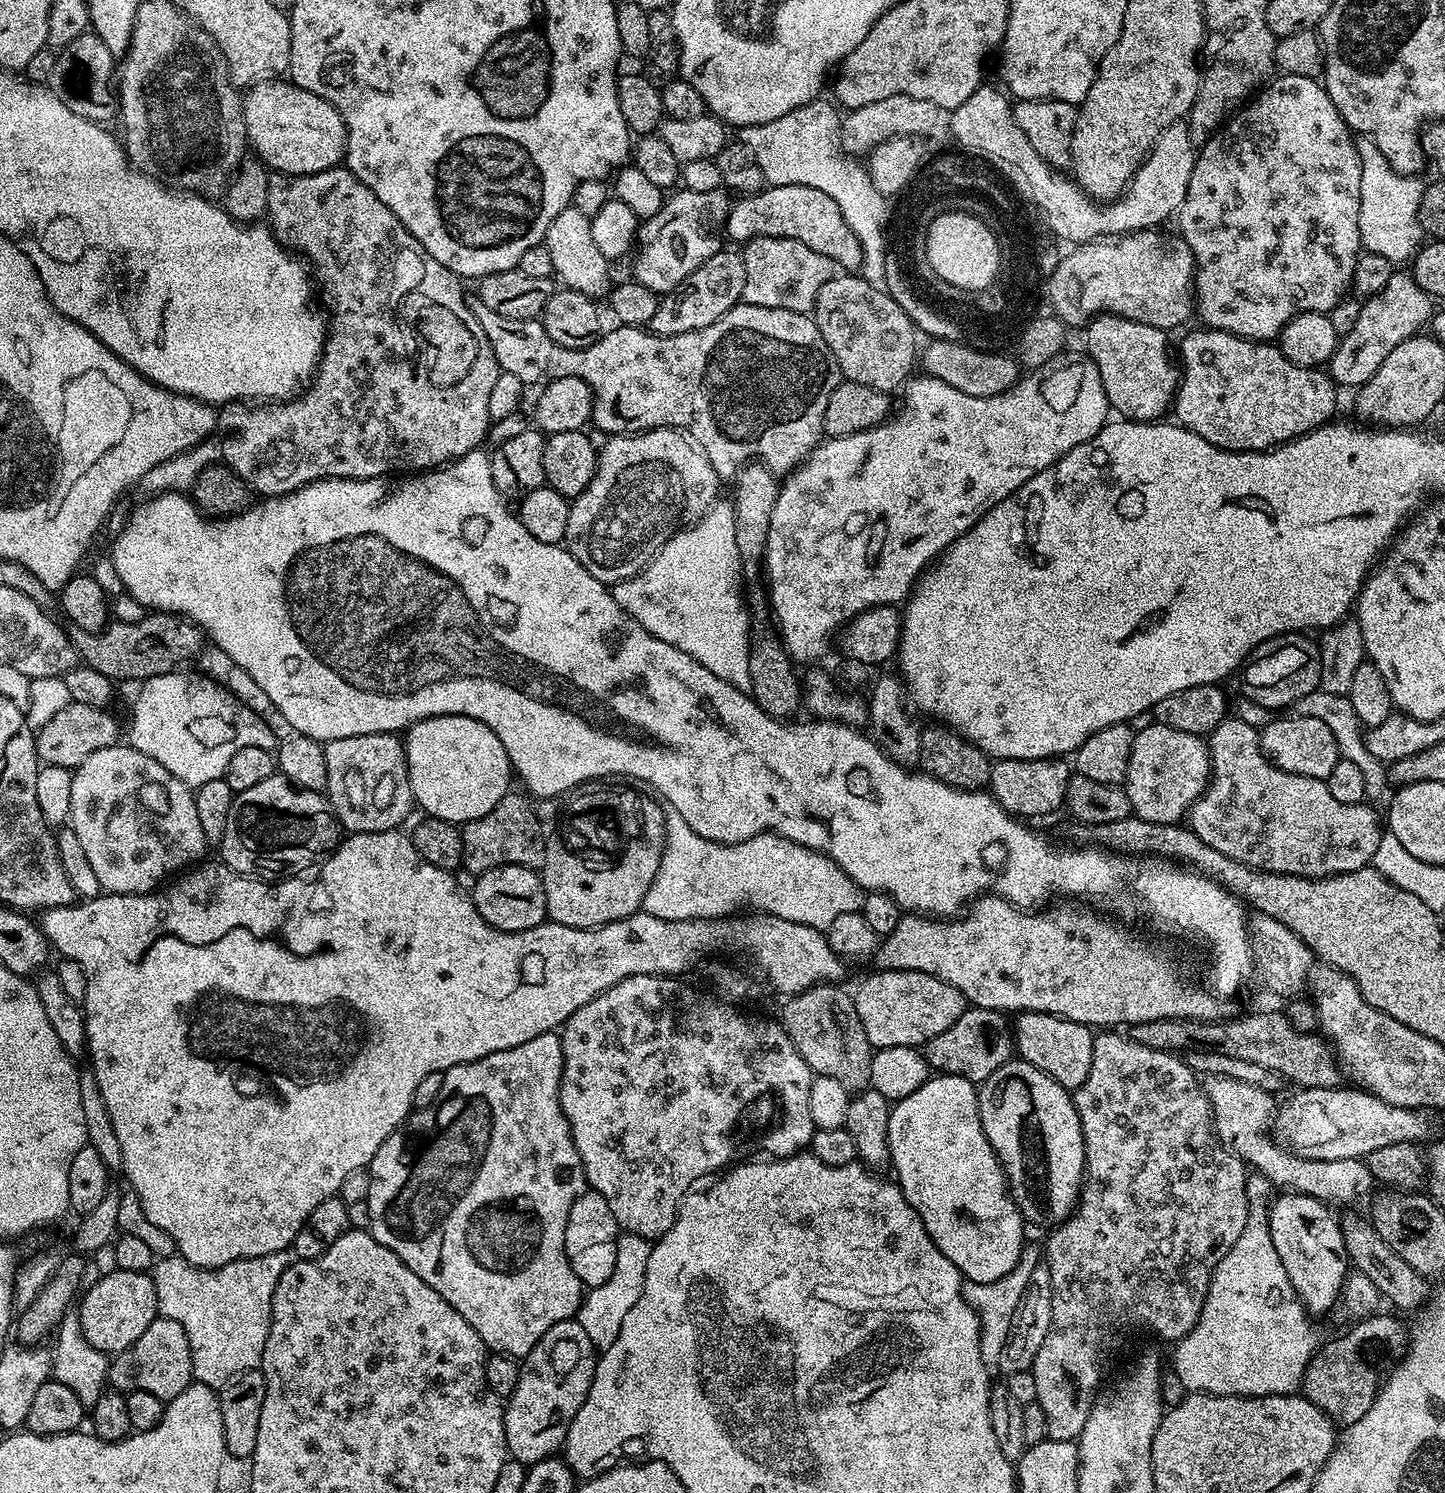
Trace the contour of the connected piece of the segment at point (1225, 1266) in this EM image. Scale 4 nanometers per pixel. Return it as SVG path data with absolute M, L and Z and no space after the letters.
M1256 1182L1248 1185L1248 1217L1246 1218L1246 1226L1242 1226L1242 1234L1238 1234L1238 1242L1234 1246L1230 1246L1230 1250L1226 1254L1226 1258L1222 1258L1222 1262L1218 1262L1218 1266L1212 1275L1212 1281L1208 1287L1208 1297L1202 1306L1202 1314L1198 1314L1198 1322L1194 1326L1194 1330L1190 1330L1190 1334L1186 1334L1175 1345L1176 1353L1172 1356L1171 1371L1181 1379L1181 1384L1189 1393L1193 1392L1209 1392L1215 1396L1290 1396L1293 1395L1303 1385L1304 1371L1308 1369L1308 1363L1312 1361L1316 1354L1317 1347L1322 1342L1320 1332L1315 1328L1313 1317L1307 1308L1296 1297L1294 1286L1290 1286L1290 1278L1286 1274L1286 1270L1282 1270L1282 1262L1278 1258L1278 1250L1274 1250L1274 1242L1270 1238L1270 1230L1268 1229L1268 1210L1270 1204L1270 1196L1260 1192L1260 1188Z

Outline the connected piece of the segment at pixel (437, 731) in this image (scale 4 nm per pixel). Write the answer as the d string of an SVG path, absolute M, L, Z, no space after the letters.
M435 716L413 724L403 737L404 757L410 778L412 799L417 805L425 808L427 815L434 820L445 820L457 826L469 824L482 814L490 814L504 795L510 791L511 780L514 780L514 769L506 754L506 746L482 722L465 716Z

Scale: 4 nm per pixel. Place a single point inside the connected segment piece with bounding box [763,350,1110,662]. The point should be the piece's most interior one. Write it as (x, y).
(855, 526)

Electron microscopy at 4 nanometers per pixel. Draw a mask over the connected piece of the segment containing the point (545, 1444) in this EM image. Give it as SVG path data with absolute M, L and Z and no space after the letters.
M574 1318L558 1322L542 1334L534 1350L523 1357L516 1389L506 1400L504 1429L511 1459L531 1466L563 1449L570 1422L588 1397L597 1359L597 1348Z

